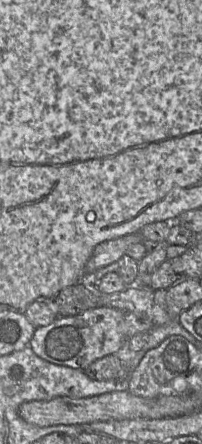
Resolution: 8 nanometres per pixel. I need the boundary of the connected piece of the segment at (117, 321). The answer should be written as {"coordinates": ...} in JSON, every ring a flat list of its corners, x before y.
{"coordinates":[[97,306,75,316,58,317,51,324,36,328,28,345,45,361,84,370,94,361,127,348,124,315,112,307]]}

